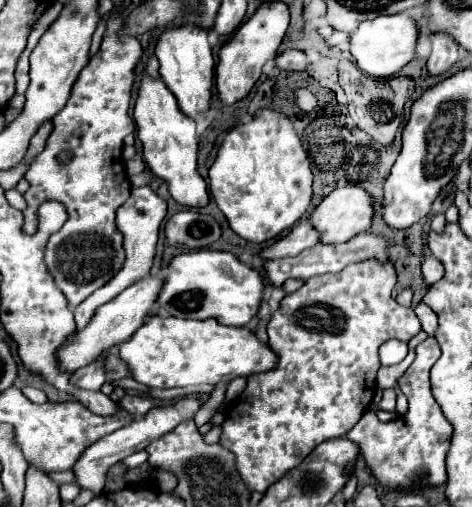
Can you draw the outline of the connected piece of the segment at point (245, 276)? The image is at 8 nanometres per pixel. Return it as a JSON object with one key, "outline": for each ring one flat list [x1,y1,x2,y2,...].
{"outline":[[195,250,169,262,169,276,157,296,157,304,177,318,215,318,219,324,245,326,259,310,263,288,261,274,241,264,231,252]]}

